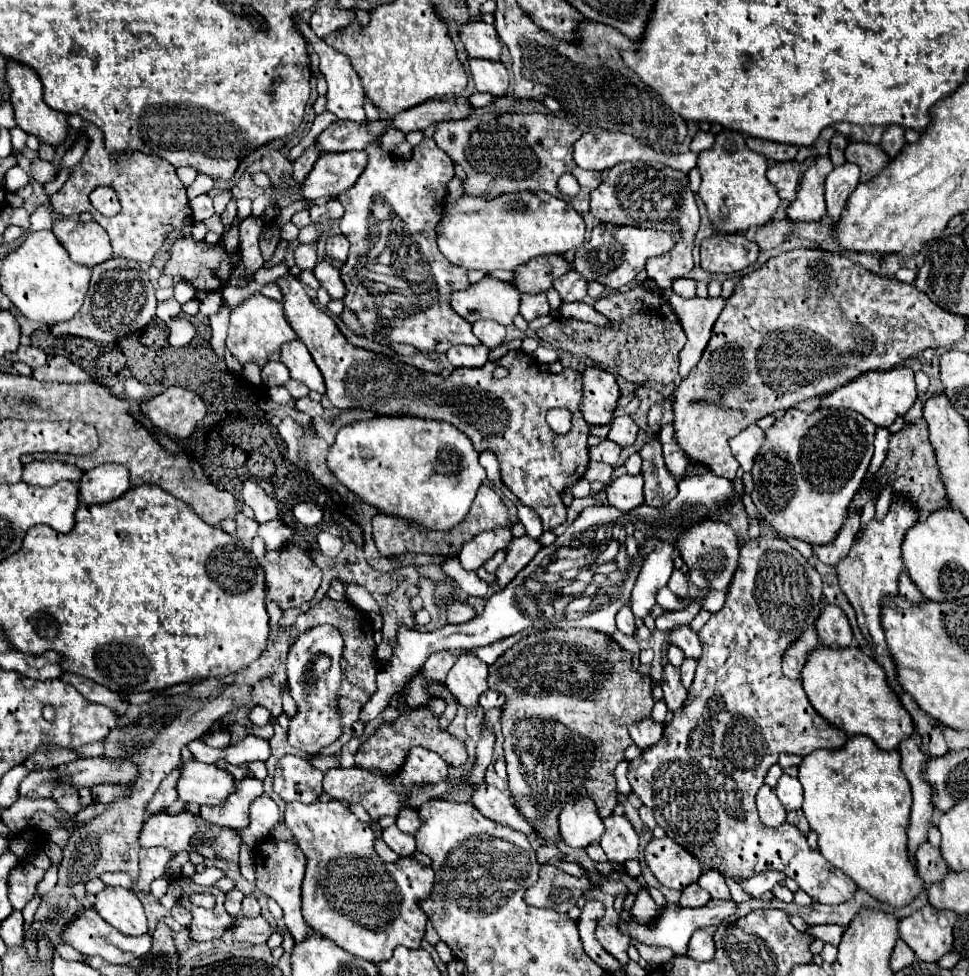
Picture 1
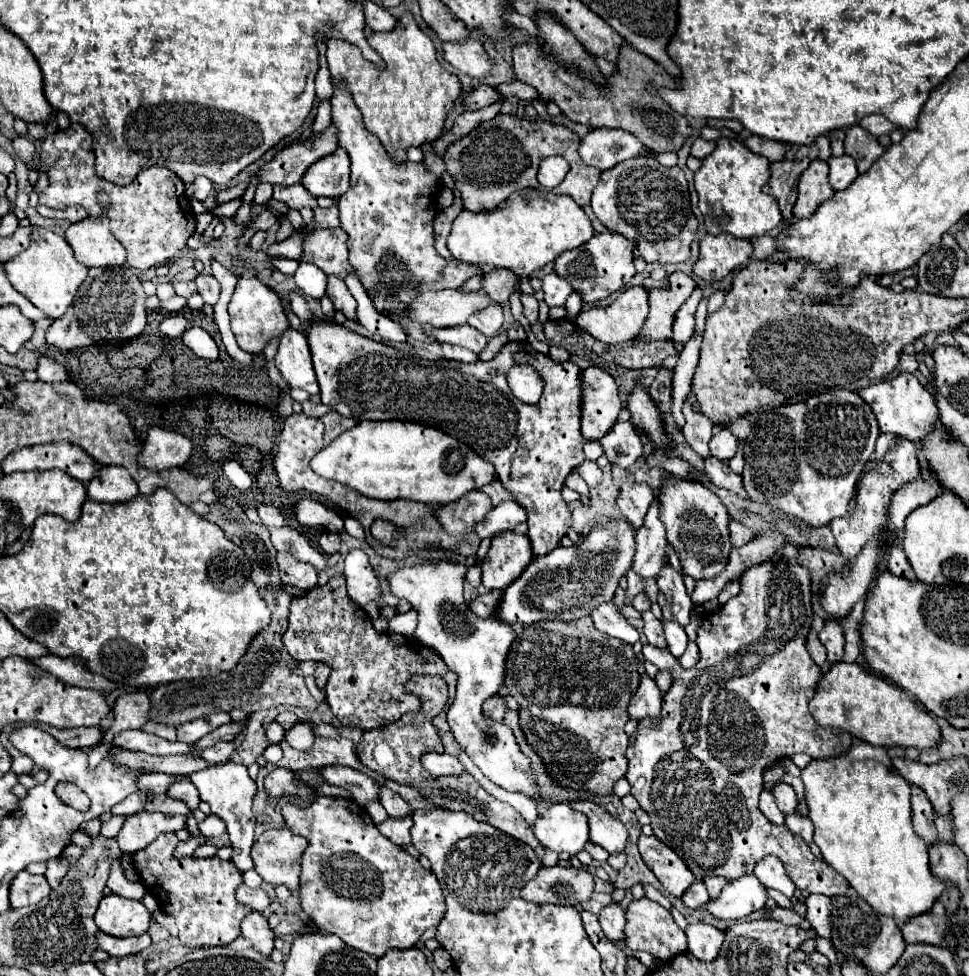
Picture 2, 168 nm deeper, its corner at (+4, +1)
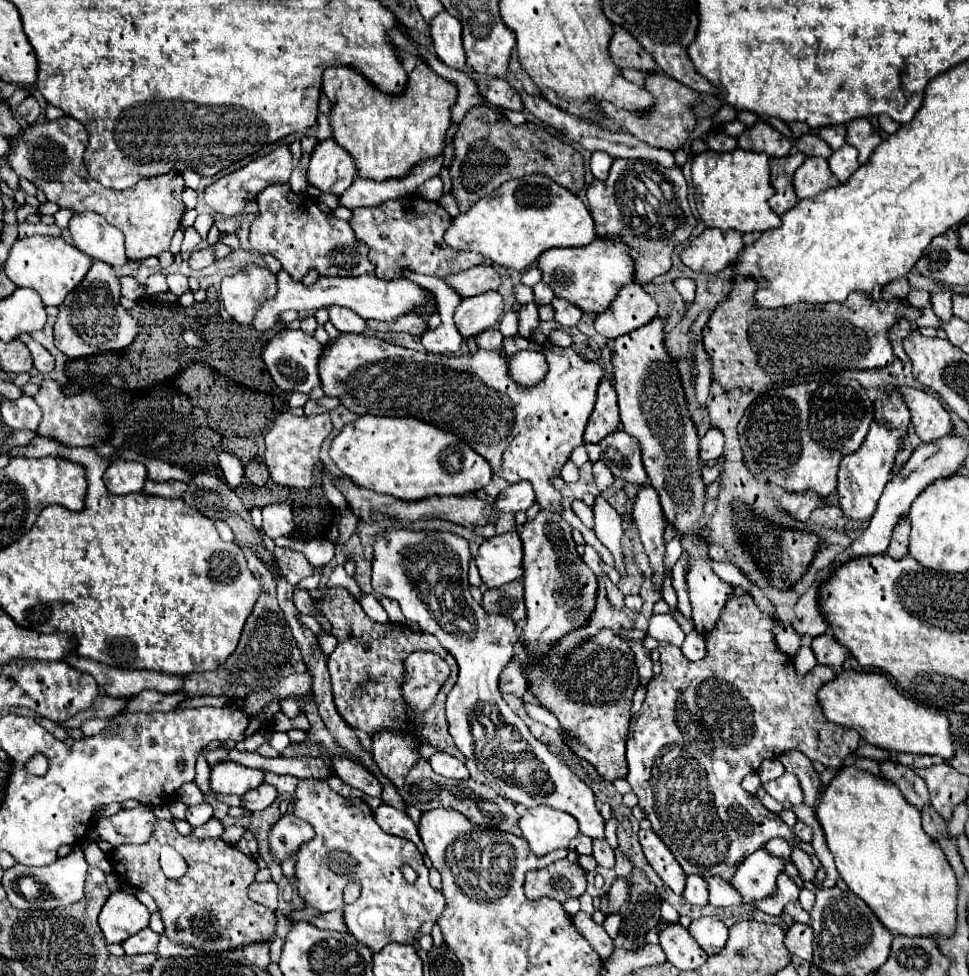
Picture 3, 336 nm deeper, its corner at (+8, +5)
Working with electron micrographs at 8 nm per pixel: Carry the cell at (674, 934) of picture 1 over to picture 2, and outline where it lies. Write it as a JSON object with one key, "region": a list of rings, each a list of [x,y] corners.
{"region":[[[744,874],[736,880],[730,880],[718,900],[710,900],[706,906],[716,918],[738,920],[756,910],[762,910],[766,906],[766,898],[766,886],[754,874]]]}

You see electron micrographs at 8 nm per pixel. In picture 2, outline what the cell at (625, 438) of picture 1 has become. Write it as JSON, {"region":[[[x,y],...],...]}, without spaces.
{"region":[[[616,422],[612,430],[600,440],[610,464],[624,470],[632,468],[644,456],[644,446],[630,422]]]}

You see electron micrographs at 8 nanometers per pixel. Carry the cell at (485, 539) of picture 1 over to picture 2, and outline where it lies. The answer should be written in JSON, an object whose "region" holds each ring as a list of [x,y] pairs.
{"region":[[[506,500],[494,506],[484,516],[484,520],[476,524],[476,534],[480,538],[486,538],[500,530],[514,530],[518,524],[526,522],[526,518],[526,510],[520,504],[516,504],[516,500]]]}

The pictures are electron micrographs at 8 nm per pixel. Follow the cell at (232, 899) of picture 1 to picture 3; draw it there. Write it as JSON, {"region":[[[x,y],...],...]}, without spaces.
{"region":[[[274,882],[250,884],[248,894],[250,894],[250,900],[254,900],[258,904],[264,904],[270,910],[276,910],[276,906],[278,906],[278,888],[276,888]]]}

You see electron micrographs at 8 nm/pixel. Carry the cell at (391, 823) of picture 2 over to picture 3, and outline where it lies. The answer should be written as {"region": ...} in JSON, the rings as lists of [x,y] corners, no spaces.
{"region":[[[382,804],[376,808],[374,812],[374,818],[378,822],[378,826],[386,832],[386,834],[392,834],[392,836],[400,836],[400,838],[406,838],[410,842],[414,842],[418,846],[422,855],[426,854],[423,842],[418,836],[418,830],[416,830],[416,824],[408,818],[406,812],[394,808],[394,806],[388,806],[388,804]]]}

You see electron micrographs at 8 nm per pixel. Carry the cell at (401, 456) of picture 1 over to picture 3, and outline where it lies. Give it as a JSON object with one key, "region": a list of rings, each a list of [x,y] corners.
{"region":[[[360,416],[332,440],[330,458],[354,484],[400,500],[464,496],[484,488],[492,478],[490,464],[468,444],[414,418]]]}

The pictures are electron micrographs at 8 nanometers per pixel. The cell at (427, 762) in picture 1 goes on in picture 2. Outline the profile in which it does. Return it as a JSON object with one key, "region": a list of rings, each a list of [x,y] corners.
{"region":[[[428,752],[422,756],[422,766],[432,774],[432,776],[444,776],[444,774],[462,774],[464,766],[456,756],[450,754],[432,754]]]}

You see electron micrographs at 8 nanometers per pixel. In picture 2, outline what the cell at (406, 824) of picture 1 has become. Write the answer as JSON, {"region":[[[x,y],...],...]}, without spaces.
{"region":[[[386,786],[380,788],[378,800],[386,808],[388,816],[392,816],[392,818],[402,818],[402,816],[408,816],[410,814],[410,806],[406,804],[406,800],[402,800],[402,796],[398,792],[392,792]]]}

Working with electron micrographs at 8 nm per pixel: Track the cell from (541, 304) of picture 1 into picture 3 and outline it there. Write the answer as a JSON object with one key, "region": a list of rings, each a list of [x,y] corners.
{"region":[[[524,304],[518,314],[518,334],[524,338],[530,338],[538,324],[540,324],[540,318],[538,318],[536,304]]]}

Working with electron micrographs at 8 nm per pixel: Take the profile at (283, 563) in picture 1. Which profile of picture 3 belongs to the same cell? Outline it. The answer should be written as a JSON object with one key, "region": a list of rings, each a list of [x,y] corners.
{"region":[[[276,546],[274,556],[276,556],[276,562],[278,562],[282,574],[286,576],[286,580],[292,586],[296,586],[302,578],[308,578],[314,574],[314,566],[306,560],[306,556],[302,552]]]}

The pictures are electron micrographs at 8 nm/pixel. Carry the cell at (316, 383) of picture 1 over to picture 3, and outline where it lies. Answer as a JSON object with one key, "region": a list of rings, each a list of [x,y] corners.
{"region":[[[288,328],[288,330],[280,330],[272,340],[268,340],[268,344],[262,352],[262,358],[280,390],[308,394],[314,386],[320,384],[320,378],[318,378],[320,354],[322,354],[322,344],[314,336],[308,336],[302,330]]]}

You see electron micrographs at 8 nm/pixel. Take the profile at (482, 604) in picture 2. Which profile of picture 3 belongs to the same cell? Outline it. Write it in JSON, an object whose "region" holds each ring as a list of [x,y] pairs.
{"region":[[[510,582],[502,588],[494,588],[484,592],[482,598],[482,608],[490,614],[506,614],[512,620],[524,620],[526,618],[526,608],[524,608],[524,598],[522,598],[522,582]]]}

